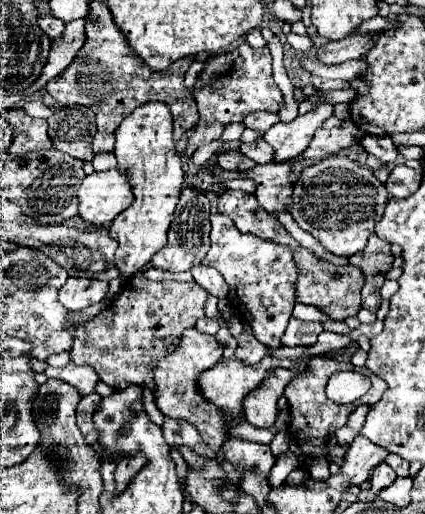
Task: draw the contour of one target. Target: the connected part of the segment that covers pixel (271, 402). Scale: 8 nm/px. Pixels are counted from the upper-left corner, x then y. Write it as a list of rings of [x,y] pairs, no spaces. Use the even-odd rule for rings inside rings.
[[[277,368],[275,372],[271,372],[271,376],[265,380],[265,384],[261,384],[257,390],[253,390],[245,398],[243,408],[245,408],[245,418],[249,424],[253,424],[257,428],[271,428],[275,424],[277,400],[293,376],[295,376],[295,372]]]

